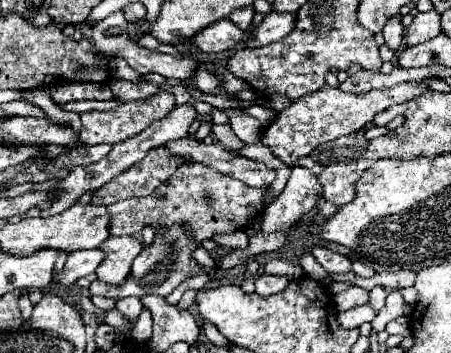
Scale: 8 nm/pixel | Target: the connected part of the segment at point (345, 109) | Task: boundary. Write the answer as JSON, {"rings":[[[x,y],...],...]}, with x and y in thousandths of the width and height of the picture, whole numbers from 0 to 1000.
{"rings":[[[951,227],[929,232],[889,232],[871,249],[849,255],[823,255],[814,266],[769,266],[752,249],[734,249],[729,238],[712,244],[703,261],[681,266],[676,278],[663,278],[645,289],[632,312],[614,323],[614,334],[583,368],[579,402],[605,425],[610,442],[619,442],[636,470],[650,470],[663,442],[690,436],[694,419],[703,419],[716,402],[743,397],[765,380],[787,380],[805,368],[814,346],[823,346],[840,317],[858,312],[863,300],[907,289],[942,261],[951,261]]]}

